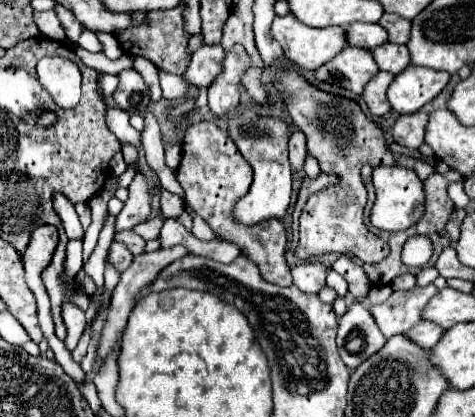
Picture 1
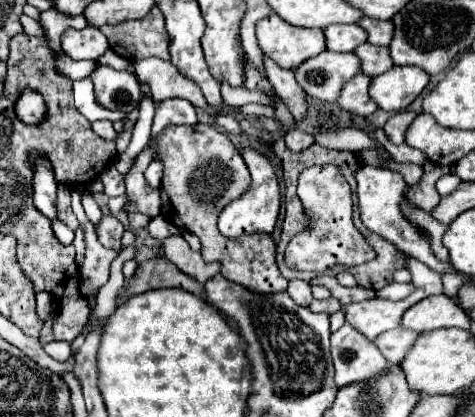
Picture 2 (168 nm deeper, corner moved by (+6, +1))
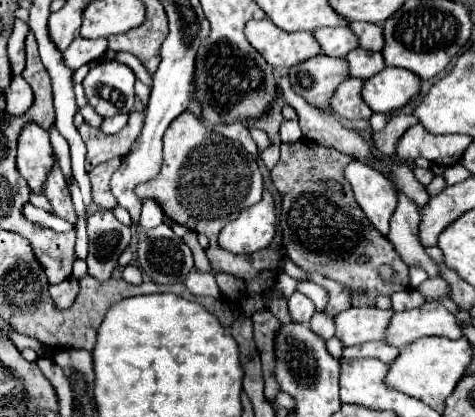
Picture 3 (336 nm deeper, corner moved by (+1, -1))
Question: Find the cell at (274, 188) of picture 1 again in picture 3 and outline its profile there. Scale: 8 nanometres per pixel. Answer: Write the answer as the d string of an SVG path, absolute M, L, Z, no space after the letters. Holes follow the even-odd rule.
M268 190L264 198L240 212L236 220L226 224L218 236L218 244L232 254L254 254L270 246L276 232L276 210Z

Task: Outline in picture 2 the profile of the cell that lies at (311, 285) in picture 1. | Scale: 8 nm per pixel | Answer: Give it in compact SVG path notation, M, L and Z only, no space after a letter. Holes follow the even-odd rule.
M291 280L287 292L289 292L289 296L291 296L297 304L301 304L301 306L309 306L309 302L313 300L311 284L309 284L307 280Z

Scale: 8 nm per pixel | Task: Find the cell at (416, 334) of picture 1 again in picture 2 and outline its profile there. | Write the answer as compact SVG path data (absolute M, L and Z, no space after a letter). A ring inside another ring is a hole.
M397 328L397 330L389 330L377 336L375 344L391 364L399 364L405 358L405 354L413 348L419 336L423 334L415 330L407 330L407 328Z

